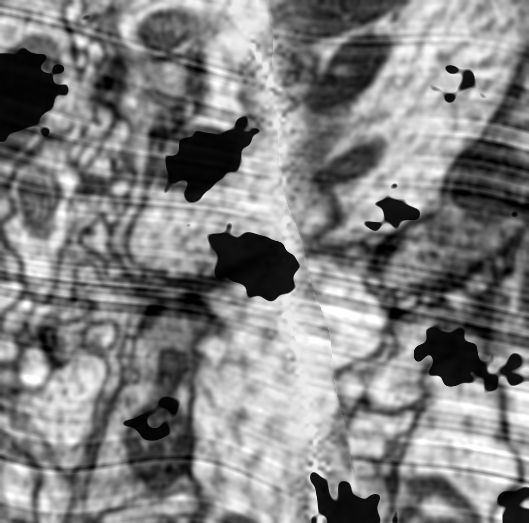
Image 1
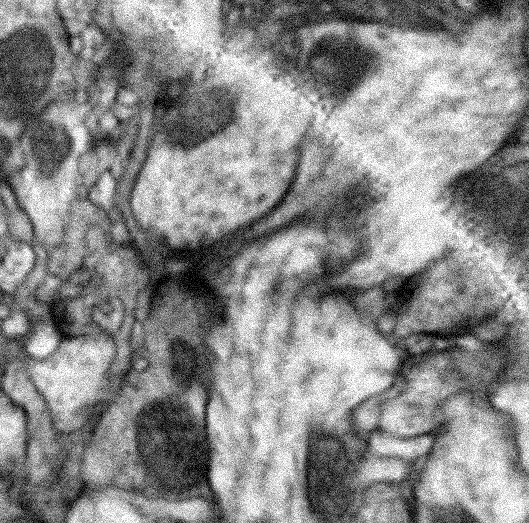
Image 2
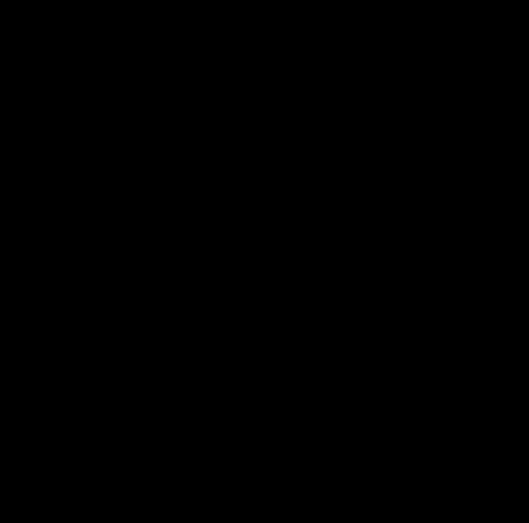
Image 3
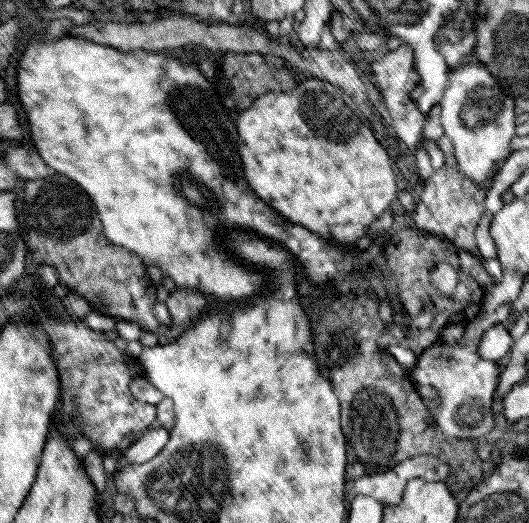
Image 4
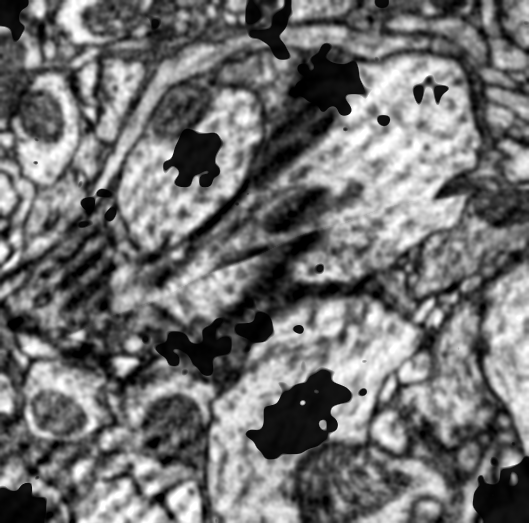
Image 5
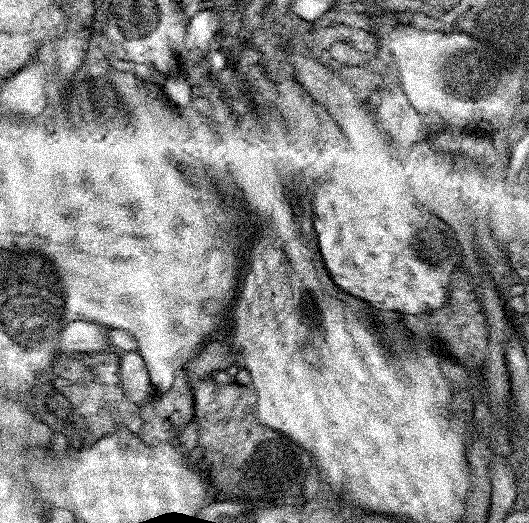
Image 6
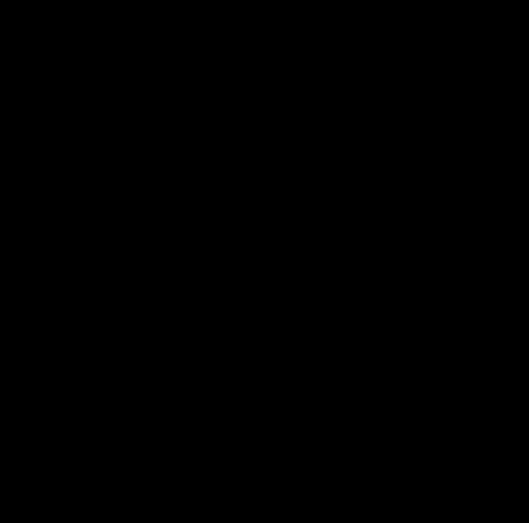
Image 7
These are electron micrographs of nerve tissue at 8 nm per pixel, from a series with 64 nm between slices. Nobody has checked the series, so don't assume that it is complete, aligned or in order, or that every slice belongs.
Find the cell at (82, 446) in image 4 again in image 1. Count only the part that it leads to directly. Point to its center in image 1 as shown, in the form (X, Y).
(391, 426)

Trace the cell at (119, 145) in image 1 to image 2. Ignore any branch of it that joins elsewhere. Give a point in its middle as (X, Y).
(128, 96)

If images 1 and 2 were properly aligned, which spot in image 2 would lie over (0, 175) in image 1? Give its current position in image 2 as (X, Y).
(11, 131)

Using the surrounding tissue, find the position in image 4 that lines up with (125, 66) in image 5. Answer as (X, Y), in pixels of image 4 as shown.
(389, 61)

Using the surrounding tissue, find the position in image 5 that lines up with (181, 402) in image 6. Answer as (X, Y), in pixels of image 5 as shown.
(435, 306)

